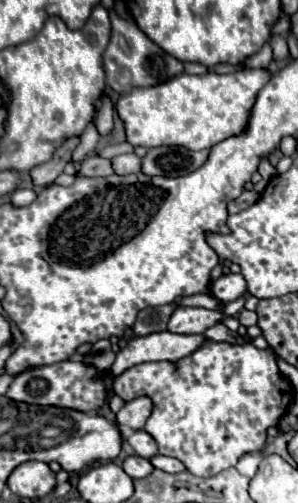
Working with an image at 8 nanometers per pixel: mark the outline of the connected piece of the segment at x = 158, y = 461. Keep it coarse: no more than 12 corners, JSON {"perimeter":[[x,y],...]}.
{"perimeter":[[154,455],[150,463],[166,473],[182,473],[186,467],[174,457]]}

